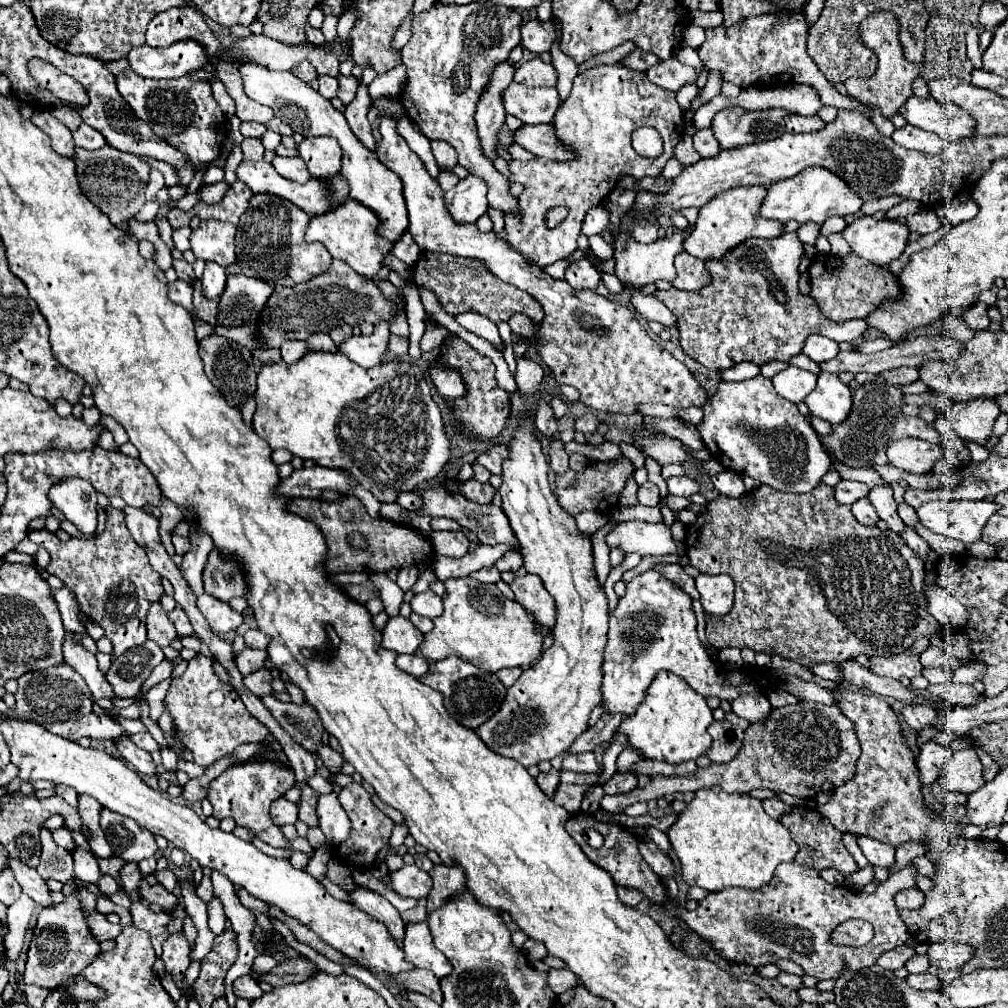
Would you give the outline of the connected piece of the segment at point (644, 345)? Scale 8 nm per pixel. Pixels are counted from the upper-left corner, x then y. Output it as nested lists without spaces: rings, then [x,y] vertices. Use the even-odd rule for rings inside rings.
[[[382,118],[380,120],[380,134],[382,134],[382,140],[376,142],[376,156],[392,172],[396,172],[404,184],[404,198],[406,198],[408,218],[410,218],[408,230],[414,236],[420,250],[424,250],[424,252],[446,252],[446,254],[456,254],[456,256],[464,256],[464,258],[478,258],[490,268],[492,274],[500,276],[500,280],[514,284],[516,288],[520,288],[520,290],[528,292],[532,298],[536,298],[544,308],[544,320],[542,320],[540,330],[536,332],[536,336],[540,340],[540,344],[536,346],[538,354],[542,356],[544,364],[550,370],[554,370],[556,382],[560,386],[564,386],[564,384],[574,386],[580,392],[580,402],[584,402],[590,410],[596,410],[600,414],[632,416],[632,414],[638,414],[640,404],[666,404],[672,408],[692,408],[692,406],[702,408],[712,398],[698,384],[698,380],[692,376],[692,372],[680,360],[676,360],[668,350],[658,346],[646,334],[646,330],[638,324],[638,320],[634,318],[634,314],[628,308],[606,300],[598,292],[574,290],[566,280],[552,280],[544,270],[530,266],[506,240],[502,240],[494,232],[484,234],[472,224],[468,224],[468,226],[456,224],[452,220],[452,216],[448,216],[448,210],[444,208],[442,188],[426,172],[422,160],[408,148],[404,138],[396,132],[396,122],[390,118]]]

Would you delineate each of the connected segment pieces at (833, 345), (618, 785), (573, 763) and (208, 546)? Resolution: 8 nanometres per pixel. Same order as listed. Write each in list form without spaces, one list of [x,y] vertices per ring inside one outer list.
[[[810,336],[806,342],[804,342],[804,348],[802,352],[814,360],[816,364],[820,362],[826,362],[826,360],[832,360],[836,354],[838,354],[838,342],[830,340],[830,338],[824,338],[824,336]]]
[[[616,772],[606,784],[604,784],[604,792],[606,794],[622,794],[622,792],[630,792],[638,786],[638,776],[634,772]]]
[[[584,752],[584,754],[566,754],[562,762],[562,770],[574,770],[574,772],[590,772],[590,774],[600,774],[602,766],[596,762],[594,752]]]
[[[194,536],[194,538],[190,538],[190,542],[192,542],[192,548],[190,548],[190,552],[184,554],[184,560],[180,564],[180,574],[188,582],[190,590],[196,596],[200,596],[204,592],[202,570],[206,566],[206,558],[208,558],[210,550],[214,548],[214,544],[212,544],[212,540],[208,540],[208,536]]]

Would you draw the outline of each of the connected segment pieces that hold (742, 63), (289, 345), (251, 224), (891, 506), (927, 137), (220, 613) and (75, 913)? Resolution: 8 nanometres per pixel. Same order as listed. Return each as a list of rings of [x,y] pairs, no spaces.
[[[804,10],[746,16],[740,24],[734,26],[706,28],[706,40],[698,48],[698,56],[708,70],[720,72],[724,82],[738,84],[740,88],[750,88],[756,84],[788,84],[788,82],[810,84],[820,92],[824,104],[832,104],[840,110],[860,110],[866,118],[870,118],[870,110],[864,104],[856,102],[854,98],[838,94],[828,84],[824,74],[818,70],[816,62],[806,52],[806,38],[808,38],[808,22]]]
[[[288,340],[280,346],[280,352],[282,352],[282,360],[292,364],[292,362],[298,362],[308,352],[308,346],[306,342],[300,342],[300,340]]]
[[[254,194],[236,230],[238,262],[246,264],[246,274],[262,274],[262,280],[272,286],[296,286],[300,282],[308,282],[318,274],[324,274],[332,264],[332,256],[324,248],[324,244],[304,242],[308,224],[310,216],[304,210],[296,208],[292,202],[280,200],[278,196]]]
[[[890,484],[874,486],[870,490],[870,502],[874,504],[878,516],[888,524],[890,530],[894,530],[894,532],[902,532],[904,530],[904,522],[896,514],[896,502],[892,498],[892,486]]]
[[[906,124],[904,128],[898,128],[892,134],[892,140],[896,144],[902,144],[904,148],[920,150],[920,152],[926,152],[926,154],[940,154],[944,150],[944,140],[938,134],[916,128],[912,124]]]
[[[202,594],[196,604],[198,604],[198,610],[202,612],[202,616],[206,618],[206,622],[210,624],[212,632],[216,632],[216,634],[236,630],[244,622],[244,616],[234,612],[228,606],[228,602],[216,600],[216,598],[208,596],[208,594]]]
[[[74,876],[62,888],[64,902],[60,902],[58,906],[46,908],[38,914],[38,922],[32,932],[26,970],[24,970],[26,984],[36,984],[36,986],[42,986],[48,990],[60,988],[68,978],[78,976],[92,960],[98,958],[100,942],[94,938],[94,934],[88,928],[90,914],[82,908],[78,890],[80,890],[80,882]]]

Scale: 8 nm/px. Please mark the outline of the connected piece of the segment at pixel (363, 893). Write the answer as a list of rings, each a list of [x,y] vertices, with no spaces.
[[[356,884],[354,890],[348,890],[348,896],[350,896],[350,902],[356,908],[360,908],[366,914],[370,914],[372,918],[380,920],[388,928],[388,932],[392,934],[392,938],[396,940],[396,944],[402,948],[406,926],[404,926],[404,922],[400,918],[400,912],[382,894],[374,892],[374,890],[366,888],[366,886]]]

